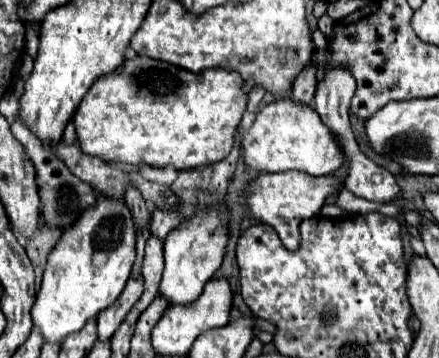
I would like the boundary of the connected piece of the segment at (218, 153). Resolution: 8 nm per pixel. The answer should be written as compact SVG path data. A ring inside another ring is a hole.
M137 56L125 60L113 76L101 76L93 88L81 100L73 120L81 150L91 156L99 156L105 162L123 164L149 164L167 166L173 164L177 170L201 168L223 160L235 142L235 130L247 108L247 94L243 92L243 80L231 68L207 68L205 72L193 74L173 64L149 60Z

